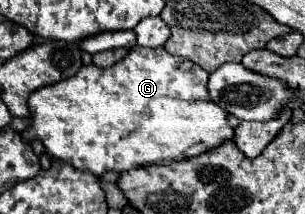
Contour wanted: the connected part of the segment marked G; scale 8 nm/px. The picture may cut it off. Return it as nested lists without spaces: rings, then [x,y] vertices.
[[[136,46],[112,68],[102,70],[94,64],[82,66],[76,76],[34,90],[28,100],[30,128],[22,132],[22,138],[28,144],[32,140],[42,140],[52,158],[66,160],[74,168],[90,170],[96,176],[102,176],[108,170],[124,172],[138,166],[170,164],[192,158],[234,136],[226,112],[210,100],[206,82],[208,74],[198,64],[170,56],[164,48]]]

